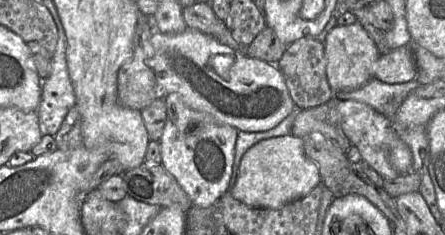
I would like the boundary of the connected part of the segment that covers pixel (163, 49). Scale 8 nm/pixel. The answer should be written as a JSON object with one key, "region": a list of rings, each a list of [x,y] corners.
{"region":[[[187,28],[179,34],[152,34],[150,43],[153,55],[147,60],[147,66],[155,74],[158,98],[163,99],[167,94],[177,93],[187,106],[208,113],[220,123],[243,132],[270,130],[296,107],[276,64],[250,58],[244,52],[232,49],[213,36]]]}

